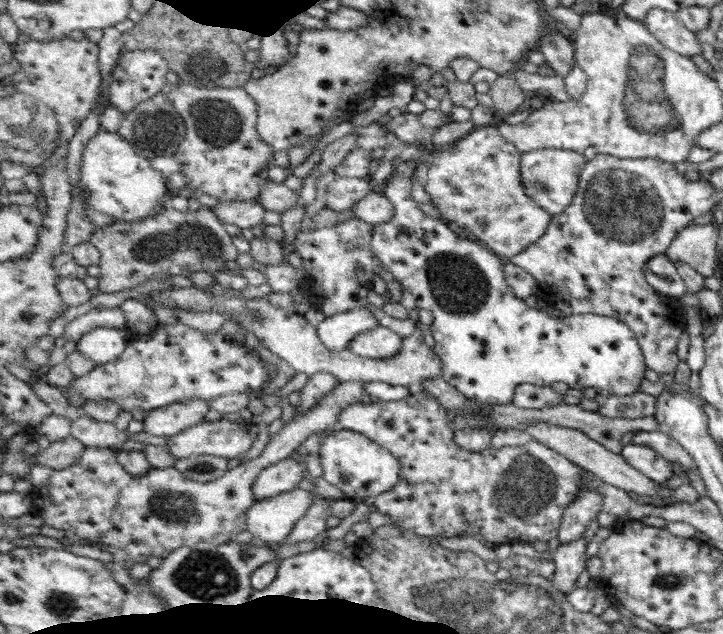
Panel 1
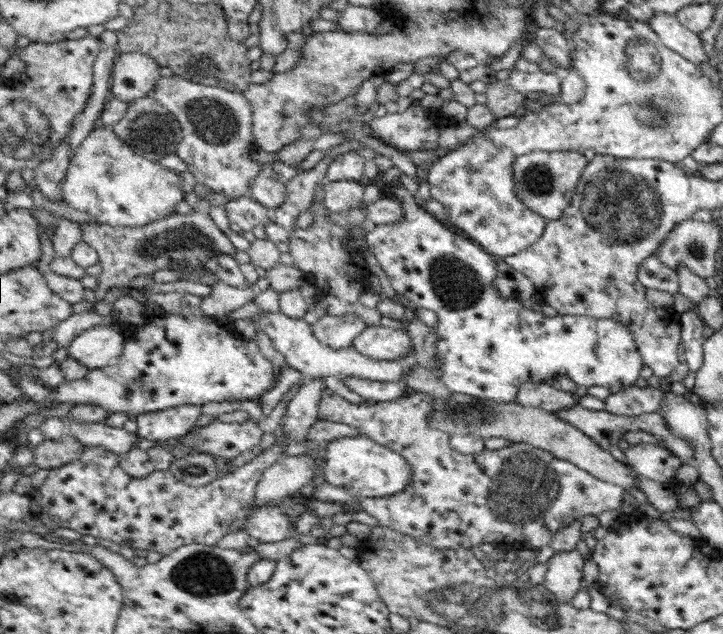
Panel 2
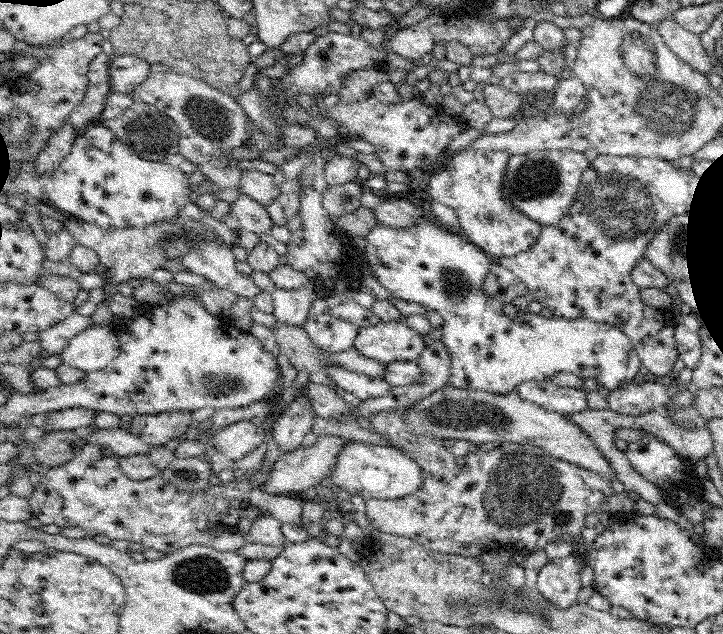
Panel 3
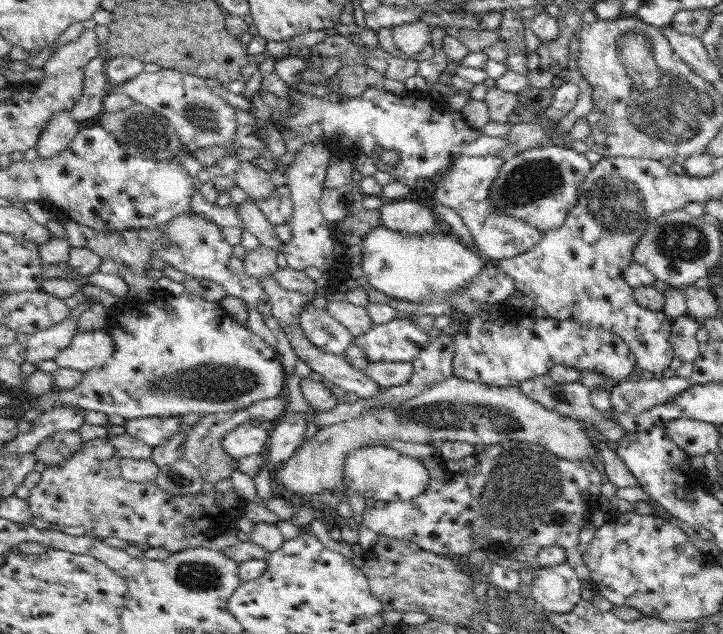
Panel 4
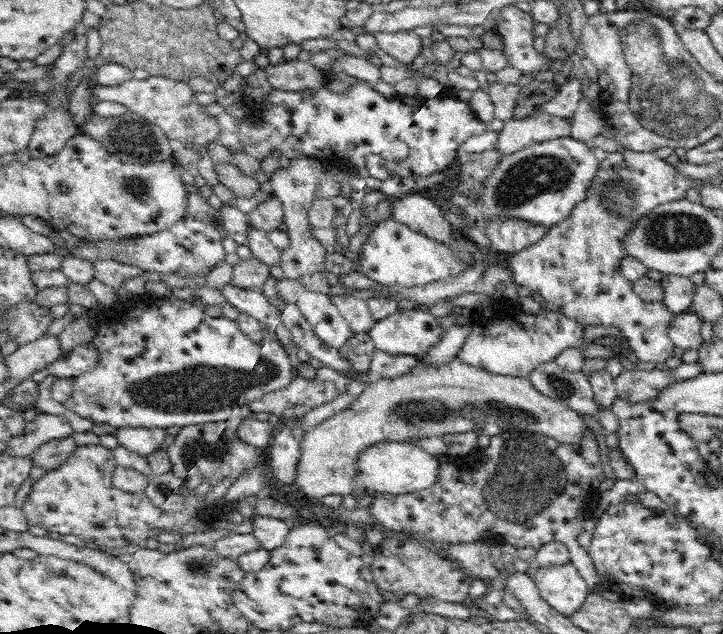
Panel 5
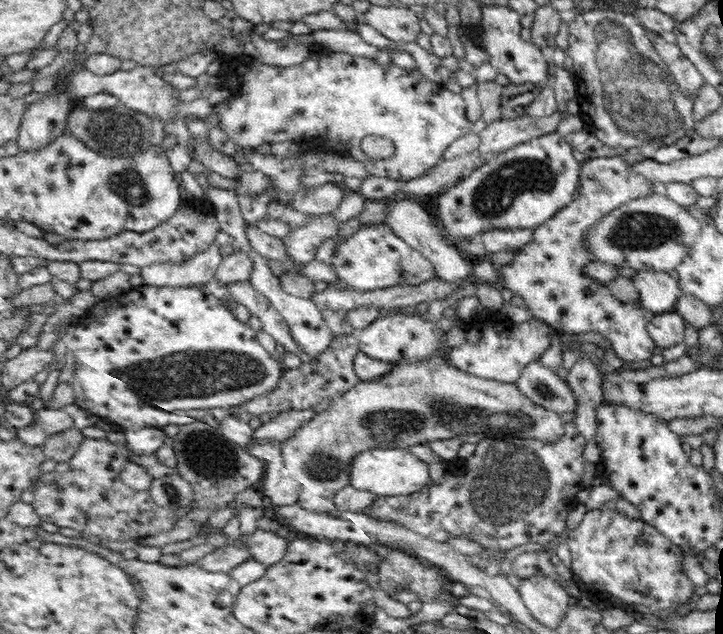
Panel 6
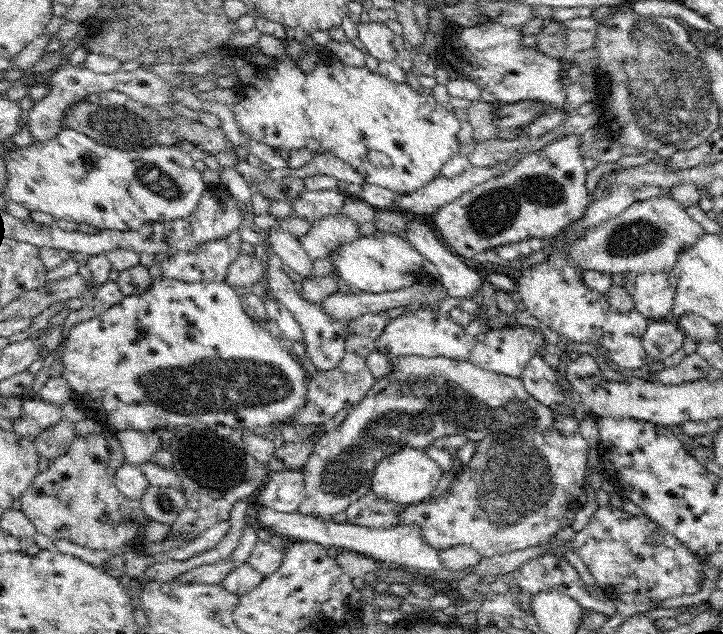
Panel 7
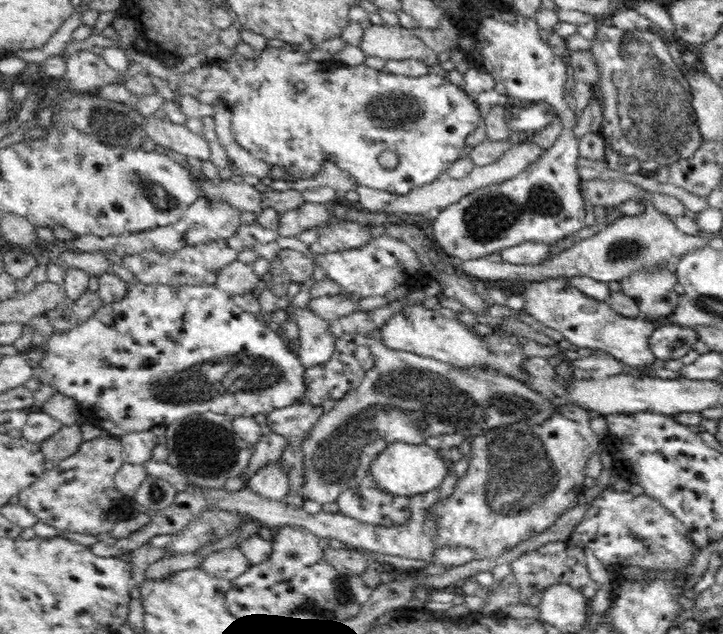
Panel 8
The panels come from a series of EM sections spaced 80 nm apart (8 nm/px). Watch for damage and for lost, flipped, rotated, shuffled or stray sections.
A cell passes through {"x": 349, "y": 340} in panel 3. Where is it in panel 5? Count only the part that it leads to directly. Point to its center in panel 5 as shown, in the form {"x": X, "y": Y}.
{"x": 320, "y": 308}

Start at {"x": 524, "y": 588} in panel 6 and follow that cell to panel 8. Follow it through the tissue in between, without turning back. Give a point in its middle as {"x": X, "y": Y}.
{"x": 567, "y": 612}

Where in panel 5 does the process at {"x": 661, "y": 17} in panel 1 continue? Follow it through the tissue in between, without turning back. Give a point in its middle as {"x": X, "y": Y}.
{"x": 696, "y": 41}

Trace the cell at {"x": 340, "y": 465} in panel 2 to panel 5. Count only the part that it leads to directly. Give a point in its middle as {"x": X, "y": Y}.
{"x": 392, "y": 467}

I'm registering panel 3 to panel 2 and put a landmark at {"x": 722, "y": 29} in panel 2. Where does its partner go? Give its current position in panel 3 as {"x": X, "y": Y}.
{"x": 722, "y": 29}

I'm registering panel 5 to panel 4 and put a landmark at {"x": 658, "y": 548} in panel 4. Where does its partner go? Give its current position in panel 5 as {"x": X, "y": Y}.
{"x": 664, "y": 540}

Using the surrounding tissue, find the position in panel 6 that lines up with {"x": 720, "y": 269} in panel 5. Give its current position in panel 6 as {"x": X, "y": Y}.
{"x": 701, "y": 268}

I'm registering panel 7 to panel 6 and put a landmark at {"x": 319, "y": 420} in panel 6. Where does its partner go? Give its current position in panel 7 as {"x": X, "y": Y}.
{"x": 339, "y": 431}

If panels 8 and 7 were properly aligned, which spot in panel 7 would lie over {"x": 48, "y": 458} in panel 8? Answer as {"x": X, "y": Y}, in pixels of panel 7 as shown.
{"x": 42, "y": 455}

